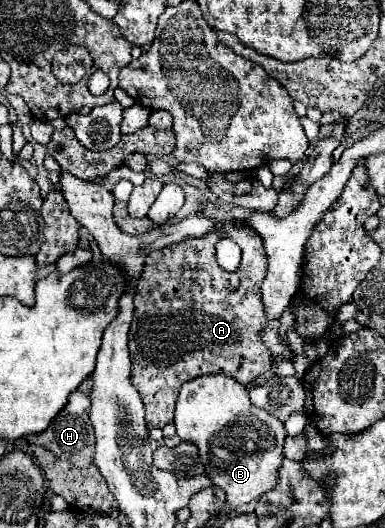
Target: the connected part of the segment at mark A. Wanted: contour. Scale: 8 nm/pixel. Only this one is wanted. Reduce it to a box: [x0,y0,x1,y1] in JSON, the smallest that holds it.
[130,202,272,430]

